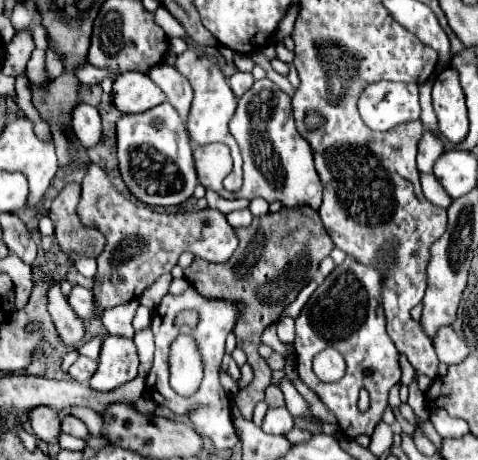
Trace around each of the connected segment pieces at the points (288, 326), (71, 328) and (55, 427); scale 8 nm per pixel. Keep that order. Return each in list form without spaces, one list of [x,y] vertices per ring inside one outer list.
[[[282,319],[278,323],[278,339],[282,343],[286,343],[286,345],[294,345],[294,337],[296,337],[296,333],[294,333],[294,319]]]
[[[52,285],[48,291],[48,311],[52,315],[52,321],[62,341],[68,347],[76,347],[84,339],[84,333],[86,333],[84,321],[76,317],[76,313],[72,313],[68,299],[60,293],[60,285]]]
[[[36,407],[36,409],[30,409],[26,415],[38,439],[46,443],[56,443],[56,435],[60,433],[60,413],[58,411],[50,407]]]

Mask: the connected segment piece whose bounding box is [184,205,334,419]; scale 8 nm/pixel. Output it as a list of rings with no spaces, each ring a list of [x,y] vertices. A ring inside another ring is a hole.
[[[308,205],[296,209],[282,207],[276,213],[254,217],[252,225],[236,229],[236,235],[240,239],[240,245],[228,261],[208,263],[204,259],[194,259],[192,265],[184,269],[184,277],[204,297],[240,301],[246,305],[246,315],[242,315],[242,319],[236,323],[234,335],[238,347],[246,353],[248,363],[254,369],[254,379],[248,387],[240,389],[234,402],[244,419],[252,419],[252,411],[256,403],[264,399],[264,389],[268,387],[272,375],[266,359],[262,359],[258,353],[260,335],[268,325],[278,321],[282,309],[296,299],[308,281],[314,279],[320,261],[330,255],[334,245],[322,225],[318,211]]]

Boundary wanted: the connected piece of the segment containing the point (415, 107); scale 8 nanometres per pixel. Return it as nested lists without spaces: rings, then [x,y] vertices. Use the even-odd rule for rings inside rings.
[[[390,81],[372,83],[362,91],[358,111],[362,121],[374,131],[390,131],[402,123],[418,121],[421,114],[419,85]]]

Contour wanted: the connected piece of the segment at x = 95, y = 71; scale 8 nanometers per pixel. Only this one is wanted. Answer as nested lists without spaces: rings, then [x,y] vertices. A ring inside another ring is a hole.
[[[88,61],[82,63],[82,65],[78,65],[78,67],[74,67],[74,75],[76,75],[78,81],[82,81],[84,85],[96,85],[96,83],[100,83],[106,75],[110,75],[112,79],[116,77],[114,73],[108,73],[108,71],[104,71],[104,69],[98,69],[98,67],[90,65]]]

